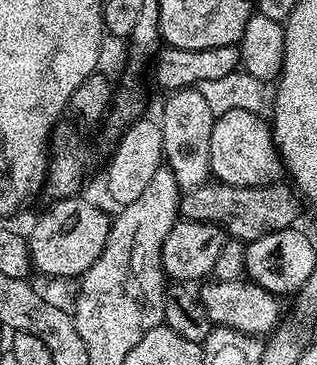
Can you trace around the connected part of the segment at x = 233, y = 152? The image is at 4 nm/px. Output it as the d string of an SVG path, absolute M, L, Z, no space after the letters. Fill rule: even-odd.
M236 110L217 117L214 132L210 132L211 177L231 186L271 186L281 181L286 167L276 151L272 128L254 111Z

